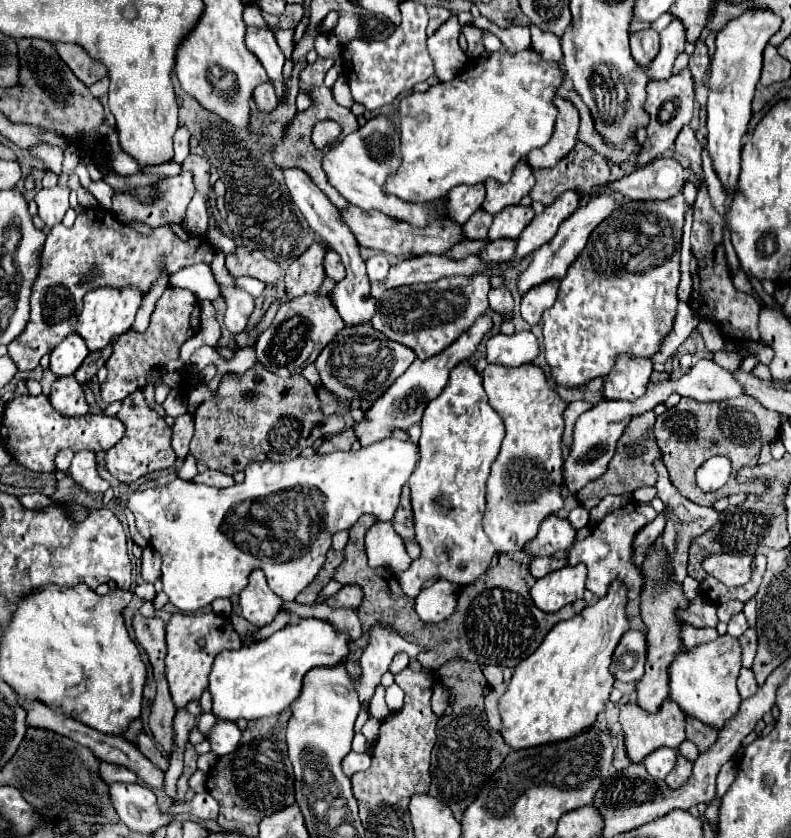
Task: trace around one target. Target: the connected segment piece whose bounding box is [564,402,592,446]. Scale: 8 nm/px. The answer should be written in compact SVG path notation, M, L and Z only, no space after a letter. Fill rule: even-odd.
M572 402L572 404L568 404L568 408L566 408L566 412L564 412L564 422L566 422L564 442L566 442L566 446L570 446L570 440L572 440L572 428L574 428L578 416L584 414L584 412L590 410L590 408L592 408L592 404L588 404L588 402Z

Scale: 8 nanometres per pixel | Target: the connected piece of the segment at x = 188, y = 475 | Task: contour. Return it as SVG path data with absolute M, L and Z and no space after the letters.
M189 453L184 461L184 465L178 472L178 476L185 480L192 480L197 474L198 469L196 459Z

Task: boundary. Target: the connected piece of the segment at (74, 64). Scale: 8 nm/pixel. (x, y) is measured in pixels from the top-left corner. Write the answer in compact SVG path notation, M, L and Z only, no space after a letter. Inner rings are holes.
M56 44L58 54L62 56L62 60L68 64L68 68L88 86L92 86L94 82L102 80L106 76L106 66L102 62L92 60L82 46L78 44Z

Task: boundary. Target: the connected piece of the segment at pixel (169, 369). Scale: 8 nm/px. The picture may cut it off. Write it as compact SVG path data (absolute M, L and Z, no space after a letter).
M166 288L162 298L156 304L156 310L152 314L150 326L146 332L126 332L126 336L120 336L114 344L114 352L106 362L108 368L108 380L102 384L102 400L104 402L116 402L126 398L138 388L144 388L148 384L148 374L152 368L166 368L166 374L162 378L164 384L178 388L182 382L182 368L184 364L178 358L180 346L192 338L200 328L200 306L198 298L190 290L182 288Z

